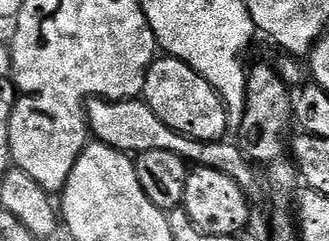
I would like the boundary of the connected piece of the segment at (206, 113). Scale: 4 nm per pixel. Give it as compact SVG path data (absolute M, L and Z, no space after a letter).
M161 55L152 61L146 74L142 99L144 103L150 106L150 110L154 110L154 114L158 114L158 118L162 118L162 122L166 122L166 126L170 126L170 130L178 130L178 134L202 142L224 140L227 137L226 134L229 135L230 129L226 122L226 110L220 96L214 90L214 86L210 86L210 82L206 82L206 78L202 78L202 74L190 70L190 66L186 66L186 62L182 62L178 58Z

